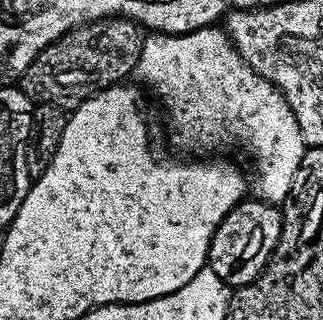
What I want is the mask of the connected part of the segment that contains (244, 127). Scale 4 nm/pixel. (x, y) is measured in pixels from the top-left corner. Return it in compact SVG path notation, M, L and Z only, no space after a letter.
M221 27L196 29L190 33L150 32L143 43L136 80L141 80L165 108L173 141L181 149L217 149L238 141L253 156L257 168L257 189L260 200L280 206L289 197L293 176L301 166L303 131L299 131L299 119L291 111L287 99L263 75L259 75L245 62L243 55L233 45L229 34Z

